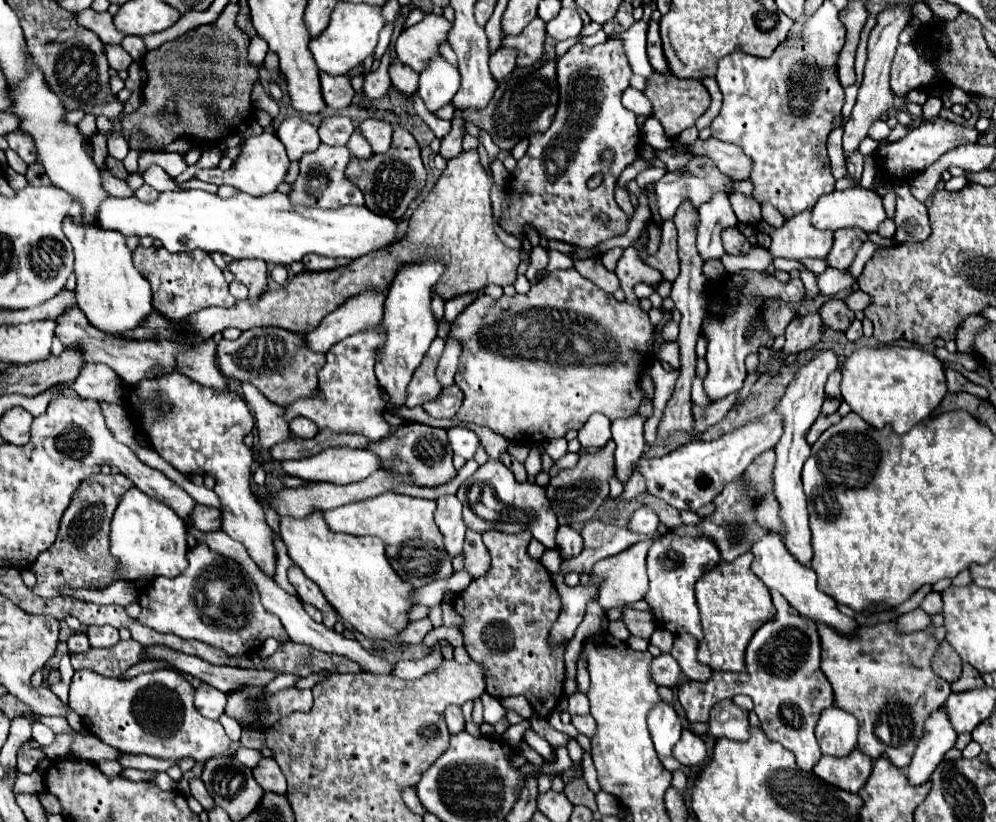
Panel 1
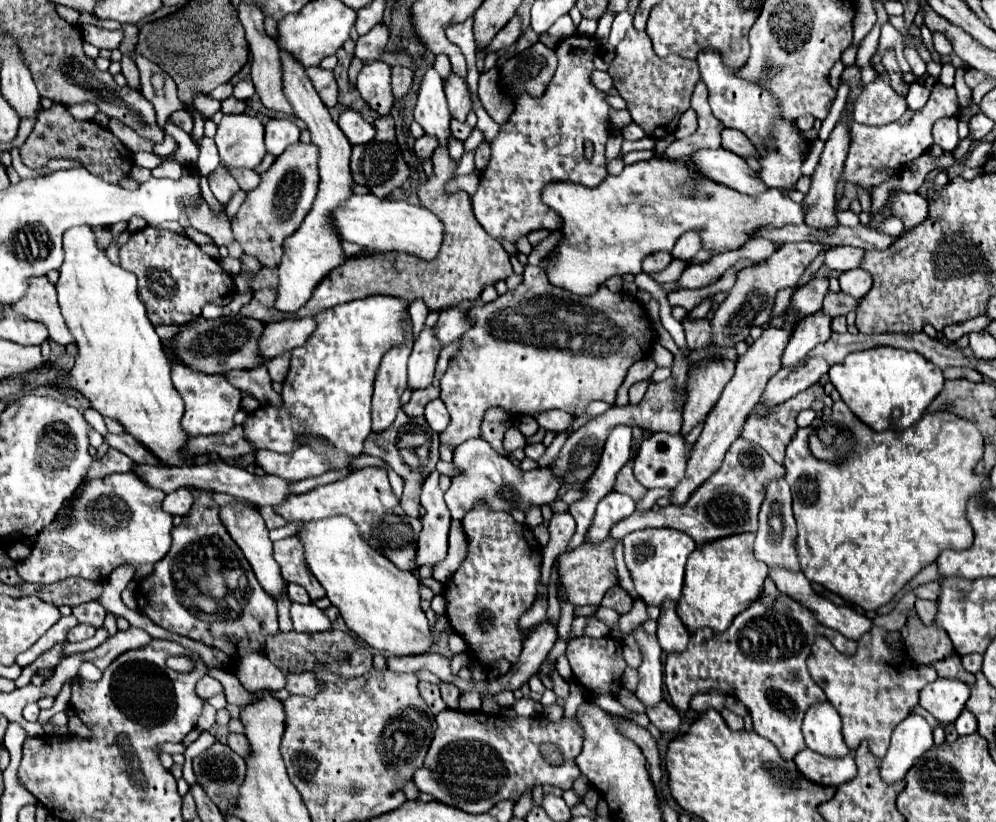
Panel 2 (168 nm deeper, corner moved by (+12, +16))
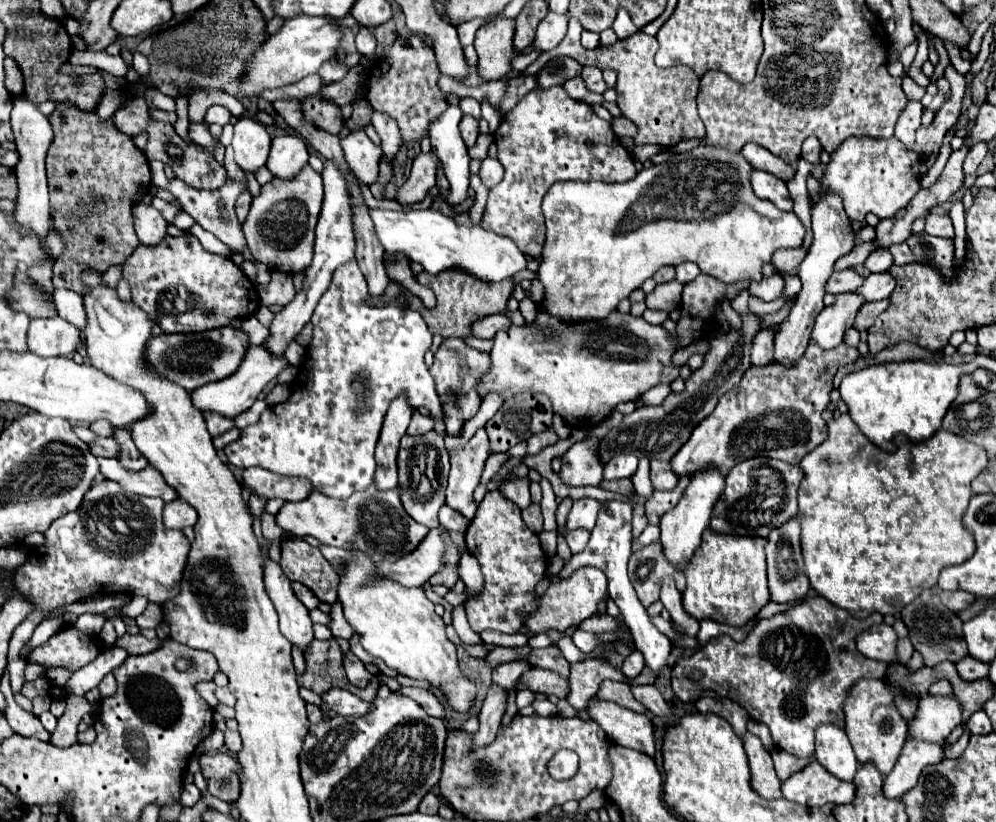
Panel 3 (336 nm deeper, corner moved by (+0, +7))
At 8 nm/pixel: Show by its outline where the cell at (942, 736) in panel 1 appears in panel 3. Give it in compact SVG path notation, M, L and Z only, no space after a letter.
M908 737L894 769L884 777L884 795L890 799L900 799L910 791L926 765L938 763L944 759L944 747L932 745L928 741L914 741Z

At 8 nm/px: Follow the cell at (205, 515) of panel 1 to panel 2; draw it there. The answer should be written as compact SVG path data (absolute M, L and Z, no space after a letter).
M178 488L172 494L166 494L162 502L162 510L172 516L184 516L192 506L192 492L188 488Z

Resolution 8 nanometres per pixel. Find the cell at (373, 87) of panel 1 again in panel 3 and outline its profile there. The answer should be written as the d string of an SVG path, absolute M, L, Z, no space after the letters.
M374 113L372 115L372 125L380 137L380 145L382 151L388 159L394 159L398 153L398 147L402 143L400 137L400 129L396 129L396 121L392 121L392 117L388 117L388 113Z

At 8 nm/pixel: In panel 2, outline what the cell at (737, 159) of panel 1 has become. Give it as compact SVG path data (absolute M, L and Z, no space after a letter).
M726 128L722 132L722 148L742 156L742 158L760 158L760 152L758 148L740 132L740 130L732 130L732 128Z

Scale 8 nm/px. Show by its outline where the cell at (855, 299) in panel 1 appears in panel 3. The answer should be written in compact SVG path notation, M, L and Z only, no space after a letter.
M876 273L876 275L866 275L864 283L854 293L860 295L864 301L880 301L890 297L894 285L896 281L890 273Z

